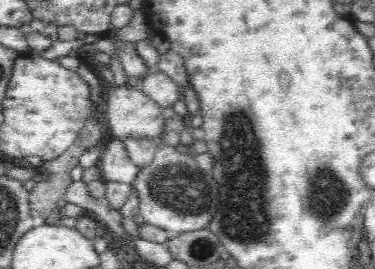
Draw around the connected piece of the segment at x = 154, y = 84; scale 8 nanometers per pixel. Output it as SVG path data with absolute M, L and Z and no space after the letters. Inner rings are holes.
M151 69L144 77L142 90L158 107L172 107L180 99L183 89L158 69Z

